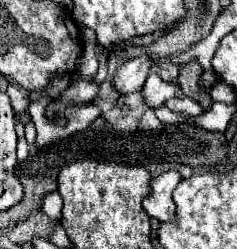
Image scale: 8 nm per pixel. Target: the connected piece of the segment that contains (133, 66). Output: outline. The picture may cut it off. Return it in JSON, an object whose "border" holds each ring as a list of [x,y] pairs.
{"border":[[[147,55],[127,61],[125,65],[119,67],[119,71],[115,75],[117,91],[121,95],[127,95],[131,91],[141,89],[141,85],[145,85],[145,77],[149,77],[153,67],[155,67],[155,61],[151,57],[147,57]]]}

